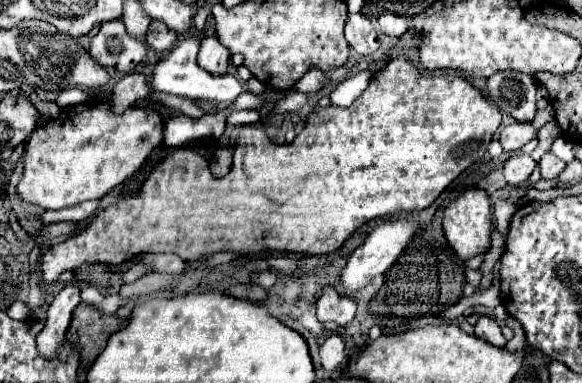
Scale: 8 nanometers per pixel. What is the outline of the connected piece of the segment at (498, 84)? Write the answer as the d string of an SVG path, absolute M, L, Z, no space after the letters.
M518 71L494 73L486 79L486 97L506 115L520 123L536 115L536 83L530 75Z

